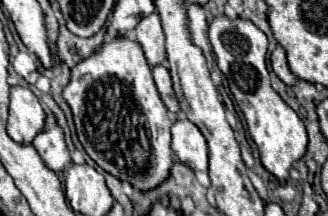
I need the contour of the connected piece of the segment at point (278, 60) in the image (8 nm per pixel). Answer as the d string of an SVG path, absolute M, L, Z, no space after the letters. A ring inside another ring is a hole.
M277 46L277 48L273 50L273 54L271 54L269 60L271 60L273 72L275 72L287 86L293 86L293 84L295 84L295 76L291 74L291 70L289 70L289 66L287 66L287 56L285 56L283 46Z

